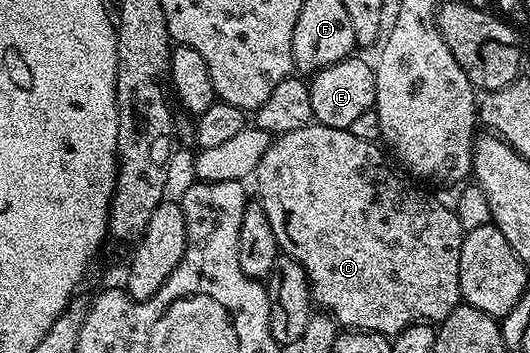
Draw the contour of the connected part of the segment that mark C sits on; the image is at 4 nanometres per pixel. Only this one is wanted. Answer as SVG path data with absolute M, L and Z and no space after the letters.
M310 122L307 126L301 129L293 129L293 133L285 133L284 135L276 135L271 140L269 149L265 149L265 157L261 157L261 161L257 165L255 174L253 176L253 184L255 183L255 191L257 194L257 202L260 203L265 209L265 217L269 217L269 225L273 229L273 237L277 237L277 245L279 246L282 254L293 257L293 261L297 261L305 269L307 280L311 282L311 298L316 308L322 309L326 314L330 315L340 328L350 329L352 331L372 331L378 335L386 335L393 337L398 331L404 331L405 328L411 326L416 321L441 321L445 317L449 317L449 313L453 313L455 307L460 306L461 296L459 293L459 274L461 273L461 245L463 244L463 236L465 234L461 221L455 216L454 210L450 206L447 207L439 199L434 199L431 195L419 195L419 191L415 187L410 187L406 183L408 180L402 174L394 175L391 172L391 167L387 164L388 156L383 156L384 148L378 142L370 143L369 141L361 141L361 137L353 137L353 133L349 129L333 129L326 127L317 122Z

